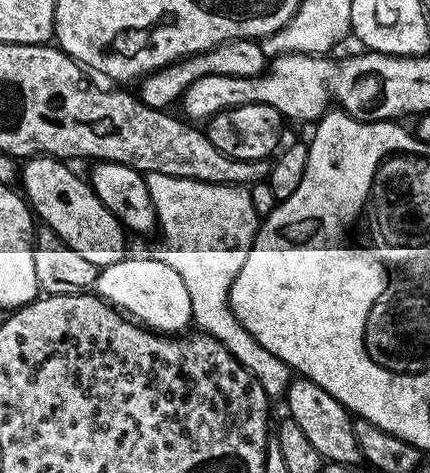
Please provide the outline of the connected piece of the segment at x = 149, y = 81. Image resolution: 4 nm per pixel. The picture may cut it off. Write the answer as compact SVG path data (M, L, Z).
M232 39L226 43L220 43L218 47L212 47L209 51L200 51L198 55L189 55L185 59L178 59L176 63L169 63L163 69L153 71L140 80L139 98L149 107L162 109L172 108L186 89L199 77L208 75L226 75L227 77L255 77L260 75L267 66L267 58L260 51L259 42L251 39Z

